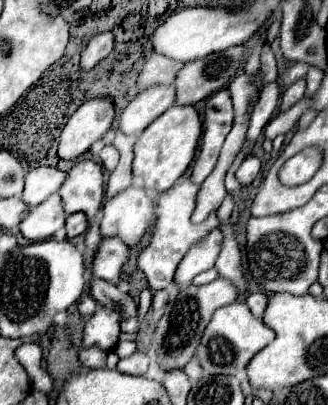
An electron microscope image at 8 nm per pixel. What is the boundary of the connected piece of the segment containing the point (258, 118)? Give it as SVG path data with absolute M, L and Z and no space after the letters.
M276 82L268 84L262 90L262 96L260 96L260 100L258 100L258 104L256 104L254 112L252 112L252 118L250 118L250 128L248 128L248 136L246 136L248 142L256 144L262 128L272 118L276 106L278 106L278 96L280 96L280 92L278 92L278 84Z

